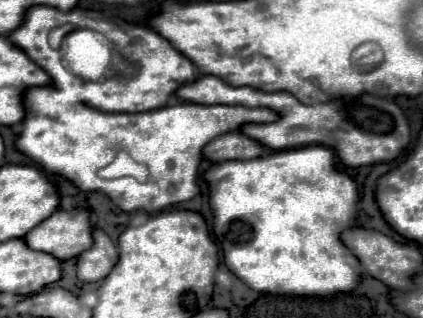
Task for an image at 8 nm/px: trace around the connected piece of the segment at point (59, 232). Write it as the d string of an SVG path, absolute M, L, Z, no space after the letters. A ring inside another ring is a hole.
M76 207L70 211L56 211L26 237L26 245L50 253L60 261L80 255L92 247L92 211L88 207Z

